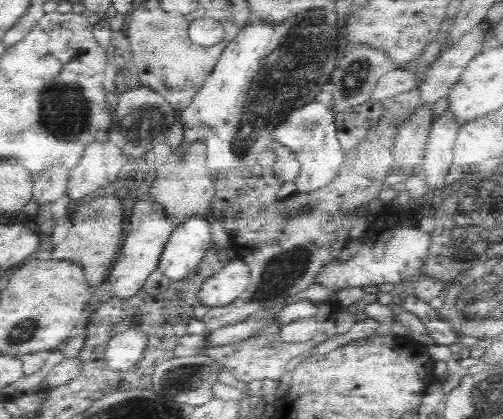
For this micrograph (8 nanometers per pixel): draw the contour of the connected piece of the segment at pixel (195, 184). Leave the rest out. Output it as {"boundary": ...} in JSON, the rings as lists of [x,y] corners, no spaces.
{"boundary":[[[195,140],[194,142],[182,141],[177,147],[171,147],[171,152],[162,167],[156,169],[156,179],[150,185],[150,193],[157,199],[166,209],[166,214],[170,217],[172,224],[176,225],[185,217],[190,215],[202,215],[205,217],[212,210],[214,202],[214,181],[216,179],[228,179],[228,177],[260,177],[262,181],[272,179],[272,199],[281,199],[276,193],[281,186],[287,181],[278,181],[274,179],[274,171],[272,171],[272,163],[274,159],[274,149],[270,145],[266,145],[266,149],[258,155],[258,161],[254,165],[246,165],[246,167],[230,167],[230,169],[220,169],[216,171],[214,167],[208,165],[208,145],[204,140]]]}

